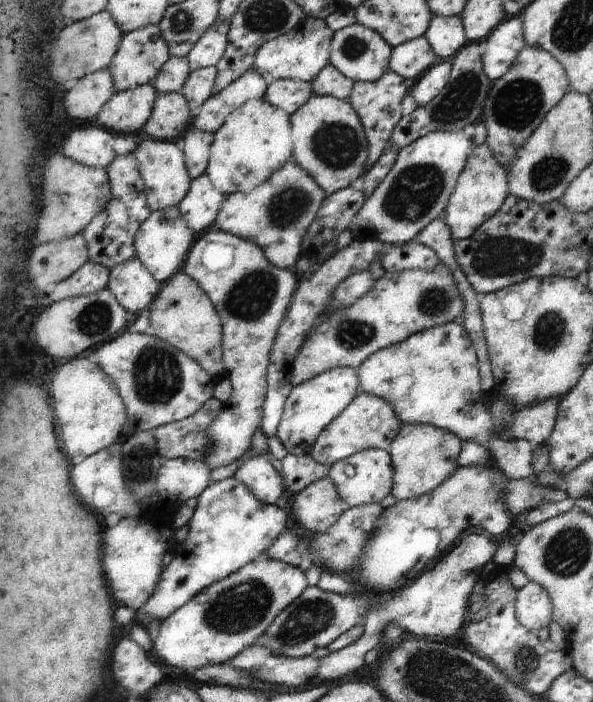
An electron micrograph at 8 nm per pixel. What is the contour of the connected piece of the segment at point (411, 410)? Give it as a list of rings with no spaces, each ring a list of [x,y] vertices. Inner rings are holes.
[[[458,322],[426,329],[405,341],[378,350],[364,359],[356,369],[360,391],[385,400],[404,424],[423,424],[446,429],[461,441],[474,440],[484,446],[492,435],[498,435],[491,421],[491,410],[482,406],[478,359],[474,345],[468,331]]]

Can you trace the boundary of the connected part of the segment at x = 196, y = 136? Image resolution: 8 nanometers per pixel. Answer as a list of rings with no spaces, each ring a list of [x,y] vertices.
[[[193,128],[182,140],[177,141],[177,147],[185,154],[186,170],[191,179],[206,173],[213,140],[214,135],[211,132]]]

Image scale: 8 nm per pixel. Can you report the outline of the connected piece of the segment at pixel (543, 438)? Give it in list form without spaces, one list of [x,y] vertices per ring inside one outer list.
[[[550,399],[513,412],[506,440],[529,440],[535,446],[546,444],[558,416],[558,403],[558,399]]]

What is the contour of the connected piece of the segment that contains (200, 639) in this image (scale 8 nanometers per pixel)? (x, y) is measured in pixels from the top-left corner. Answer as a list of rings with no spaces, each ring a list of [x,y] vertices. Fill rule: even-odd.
[[[261,558],[202,589],[160,623],[153,650],[170,666],[199,669],[227,663],[254,645],[272,621],[309,587],[304,567]]]

